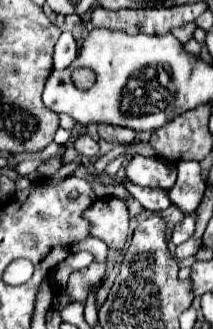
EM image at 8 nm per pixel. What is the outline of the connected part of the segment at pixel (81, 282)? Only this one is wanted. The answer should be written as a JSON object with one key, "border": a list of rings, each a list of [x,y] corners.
{"border":[[[92,263],[90,269],[81,269],[74,271],[68,279],[66,285],[66,295],[70,301],[80,301],[86,303],[88,293],[96,287],[102,285],[102,277],[106,273],[106,263]]]}

